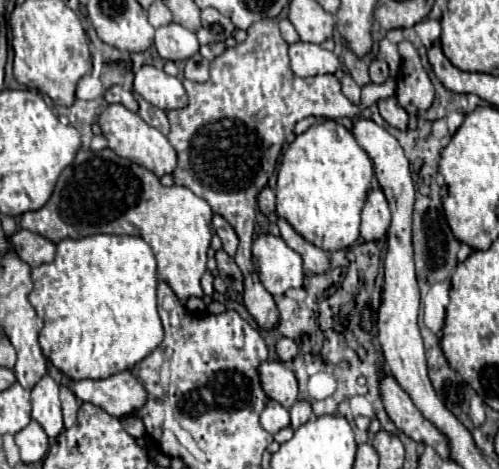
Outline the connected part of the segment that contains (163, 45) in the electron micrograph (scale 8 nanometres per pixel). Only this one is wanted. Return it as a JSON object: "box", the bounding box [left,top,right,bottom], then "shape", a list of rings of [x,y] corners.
{"box":[155,23,199,61],"shape":[[[169,23],[157,29],[155,47],[167,61],[185,61],[199,51],[197,35],[177,23]]]}

